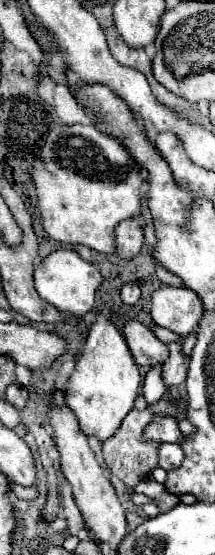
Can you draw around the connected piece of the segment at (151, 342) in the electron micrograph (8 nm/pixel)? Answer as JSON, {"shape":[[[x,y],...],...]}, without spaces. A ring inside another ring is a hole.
{"shape":[[[126,320],[122,328],[122,336],[126,340],[126,346],[140,366],[154,366],[156,362],[164,362],[168,358],[168,348],[164,342],[160,342],[154,332],[150,332],[146,326],[142,326],[136,320]]]}

